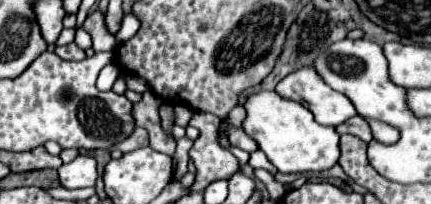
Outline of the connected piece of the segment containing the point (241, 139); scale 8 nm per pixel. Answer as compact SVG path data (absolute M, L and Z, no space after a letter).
M229 126L227 130L229 130L229 142L231 142L233 146L237 146L237 148L241 148L241 150L245 150L245 152L257 150L257 144L255 144L243 130L235 130L235 126Z

